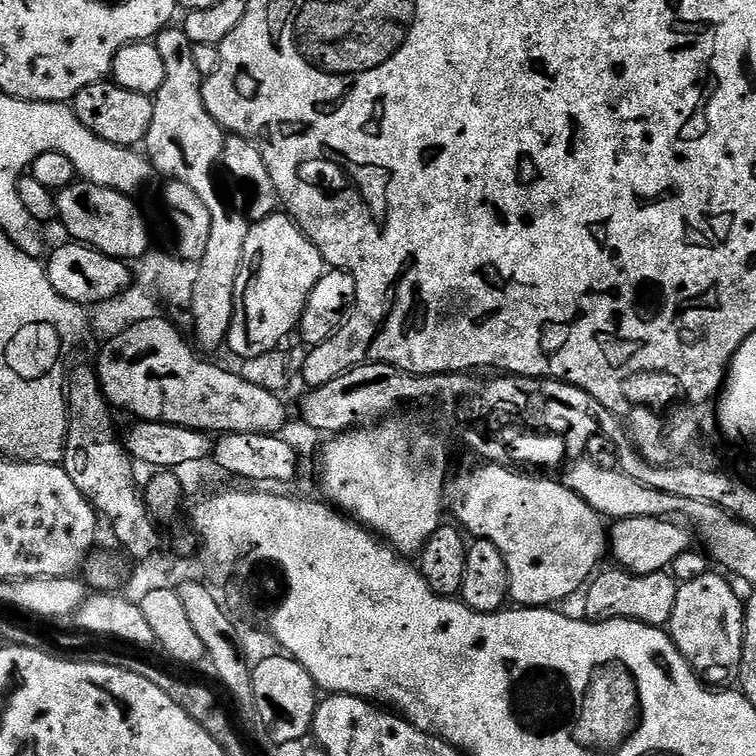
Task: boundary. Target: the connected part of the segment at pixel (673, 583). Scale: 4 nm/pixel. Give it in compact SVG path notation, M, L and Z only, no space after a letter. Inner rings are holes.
M615 570L593 575L584 596L583 619L598 620L637 620L651 628L667 625L674 614L674 598L678 598L678 581L667 571L634 576L630 572Z

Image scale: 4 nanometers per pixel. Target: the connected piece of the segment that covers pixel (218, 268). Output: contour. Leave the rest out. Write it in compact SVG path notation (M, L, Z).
M169 26L155 37L154 43L158 54L162 54L162 67L166 70L166 78L162 78L162 86L157 90L152 101L154 106L154 118L150 122L148 136L143 142L143 147L148 148L146 159L153 169L156 168L168 180L177 180L190 188L202 202L202 206L208 215L210 222L210 234L205 244L202 258L196 264L196 281L194 282L194 294L190 305L192 312L192 332L196 335L194 344L201 353L216 352L225 347L230 322L234 318L234 298L236 297L236 283L240 273L242 262L242 246L246 246L246 234L250 227L247 215L231 212L222 201L216 197L216 184L212 181L212 171L216 164L221 163L224 155L224 141L226 133L220 124L206 110L204 101L204 82L206 77L198 74L198 65L194 63L194 50L190 38L186 38L183 27Z

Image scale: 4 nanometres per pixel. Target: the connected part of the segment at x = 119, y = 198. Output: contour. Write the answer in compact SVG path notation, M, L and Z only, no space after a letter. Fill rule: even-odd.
M77 182L68 188L61 188L55 193L55 198L59 223L64 223L65 230L72 235L69 237L75 243L97 248L102 254L125 262L132 262L135 256L147 257L150 251L148 224L129 193Z

